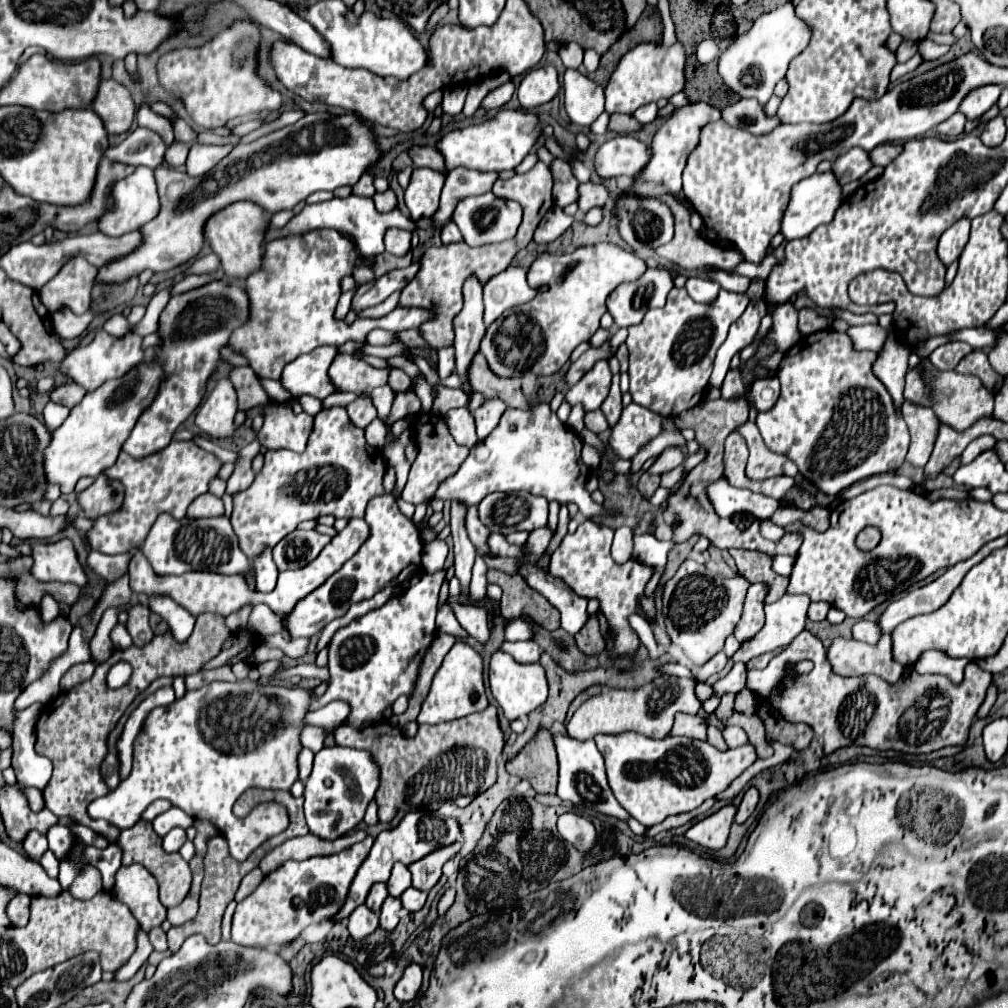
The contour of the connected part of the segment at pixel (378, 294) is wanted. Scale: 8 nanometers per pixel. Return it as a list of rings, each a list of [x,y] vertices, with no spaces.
[[[411,263],[407,269],[391,271],[383,277],[379,277],[379,279],[375,279],[373,283],[361,285],[353,295],[351,309],[359,315],[363,309],[369,309],[369,307],[375,307],[375,305],[383,303],[393,291],[403,289],[415,277],[417,271],[419,271],[419,263]]]

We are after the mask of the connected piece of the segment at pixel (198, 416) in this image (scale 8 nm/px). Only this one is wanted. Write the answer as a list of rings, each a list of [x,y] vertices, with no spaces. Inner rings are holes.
[[[221,379],[195,413],[195,425],[213,439],[227,439],[237,433],[235,415],[239,411],[237,391],[229,379]]]

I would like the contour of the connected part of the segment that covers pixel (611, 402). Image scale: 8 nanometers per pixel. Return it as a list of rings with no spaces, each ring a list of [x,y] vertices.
[[[619,375],[613,377],[613,383],[611,383],[611,391],[609,391],[609,397],[605,399],[605,403],[601,405],[601,411],[607,415],[607,421],[609,425],[613,427],[619,417],[621,417],[621,409],[623,409],[623,403],[621,403],[621,389],[619,389]]]

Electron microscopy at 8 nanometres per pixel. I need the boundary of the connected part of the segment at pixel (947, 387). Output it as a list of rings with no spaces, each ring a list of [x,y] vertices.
[[[927,359],[923,363],[925,363],[925,377],[933,377],[931,381],[933,411],[945,425],[955,427],[959,431],[967,431],[979,419],[993,417],[993,395],[983,387],[981,379],[971,375],[959,375],[957,371],[937,371]]]

